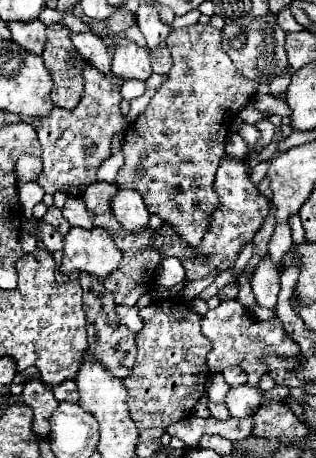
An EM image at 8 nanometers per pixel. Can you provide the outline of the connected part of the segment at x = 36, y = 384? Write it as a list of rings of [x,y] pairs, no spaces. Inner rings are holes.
[[[31,379],[23,389],[23,401],[29,405],[35,413],[33,419],[33,431],[37,435],[45,435],[49,431],[49,419],[51,413],[57,409],[57,401],[53,397],[53,391],[49,385],[45,385],[41,379]]]

